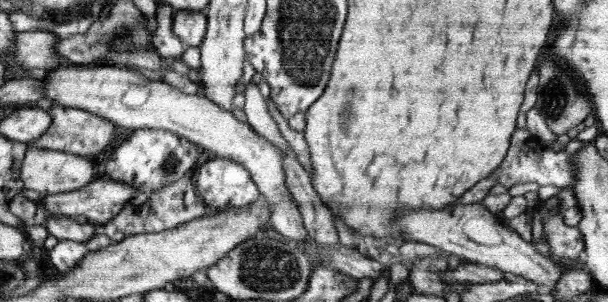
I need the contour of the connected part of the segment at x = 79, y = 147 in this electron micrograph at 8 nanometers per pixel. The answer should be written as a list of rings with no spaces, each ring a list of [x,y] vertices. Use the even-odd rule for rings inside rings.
[[[55,104],[46,110],[51,115],[51,126],[39,140],[27,143],[28,148],[49,149],[59,153],[69,153],[79,157],[97,156],[118,135],[117,127],[103,117],[95,117],[93,113],[64,105]]]

